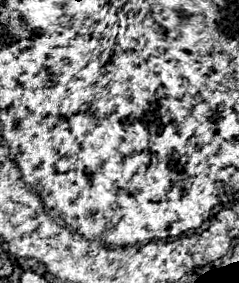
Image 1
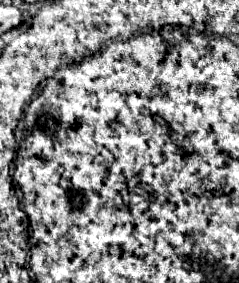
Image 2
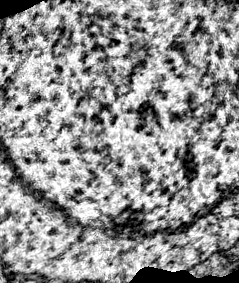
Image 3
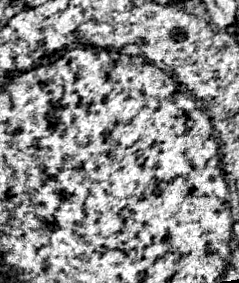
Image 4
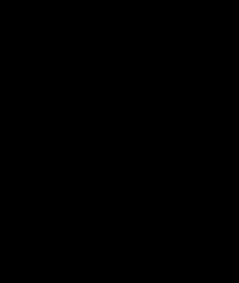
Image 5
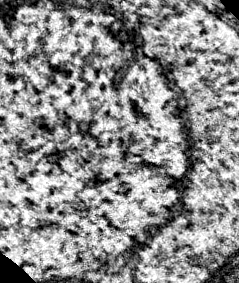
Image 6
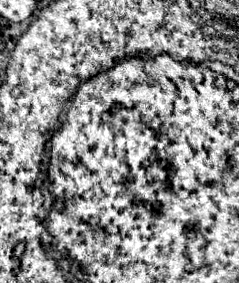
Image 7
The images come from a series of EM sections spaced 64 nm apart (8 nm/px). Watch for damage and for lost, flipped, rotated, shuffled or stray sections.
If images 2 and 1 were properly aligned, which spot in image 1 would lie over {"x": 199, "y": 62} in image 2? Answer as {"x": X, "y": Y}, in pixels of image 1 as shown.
{"x": 26, "y": 88}

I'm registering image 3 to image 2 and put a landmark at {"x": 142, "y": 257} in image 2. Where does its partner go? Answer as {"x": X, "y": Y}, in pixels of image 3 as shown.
{"x": 218, "y": 75}

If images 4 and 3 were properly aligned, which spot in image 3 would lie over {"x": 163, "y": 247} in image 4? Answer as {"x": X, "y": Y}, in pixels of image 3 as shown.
{"x": 64, "y": 41}

